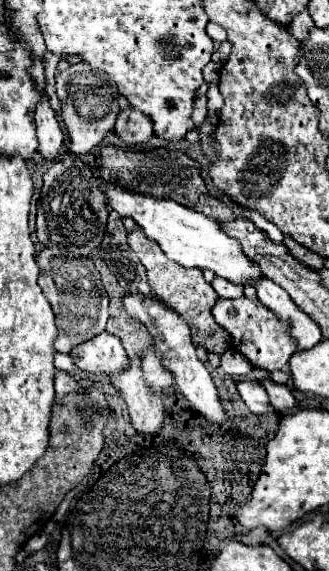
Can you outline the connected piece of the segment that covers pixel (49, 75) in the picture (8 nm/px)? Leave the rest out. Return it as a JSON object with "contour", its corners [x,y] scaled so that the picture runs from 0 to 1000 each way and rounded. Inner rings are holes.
{"contour":[[[143,91],[134,96],[134,123],[140,133],[140,165],[146,165],[152,175],[158,175],[158,189],[170,193],[170,200],[176,200],[176,210],[182,210],[182,217],[195,221],[195,214],[188,214],[188,207],[182,207],[182,175],[176,175],[176,168],[170,168],[167,156],[173,114],[185,103],[188,100],[155,91]]]}

